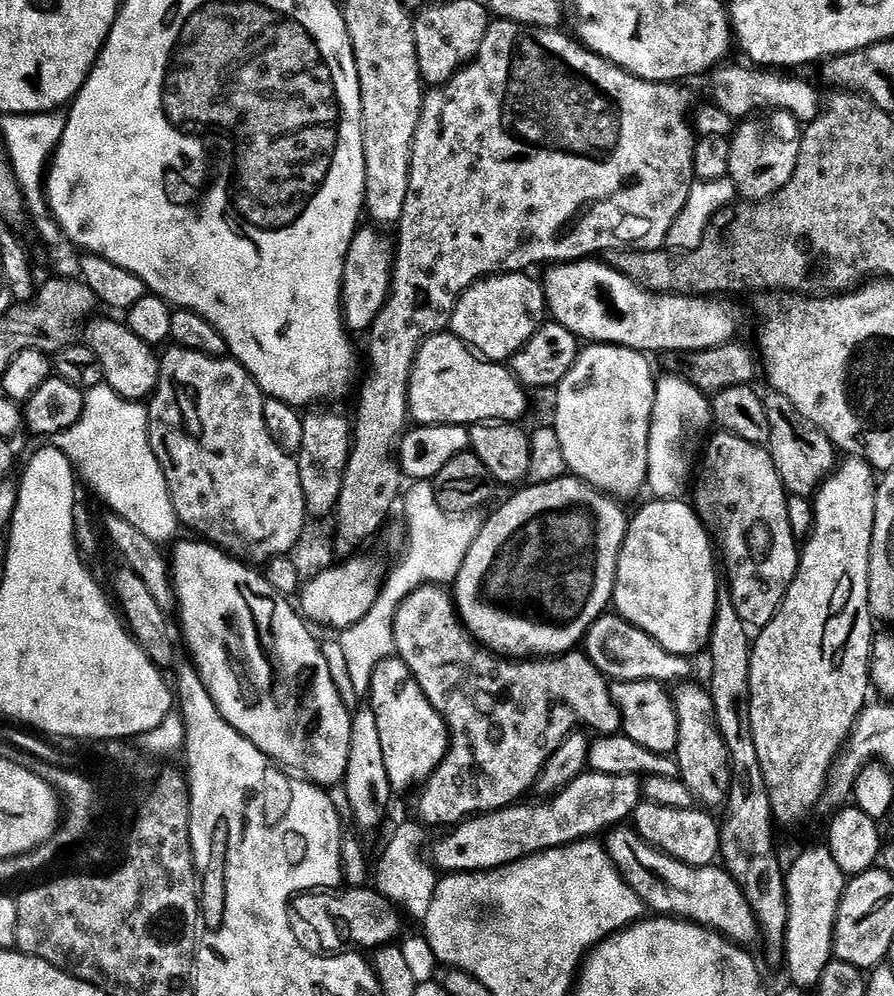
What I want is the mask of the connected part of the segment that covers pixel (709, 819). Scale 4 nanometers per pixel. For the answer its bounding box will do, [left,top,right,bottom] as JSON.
[630,802,721,868]

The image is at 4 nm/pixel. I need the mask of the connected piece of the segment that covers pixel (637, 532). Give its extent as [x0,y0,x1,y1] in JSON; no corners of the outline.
[614,498,722,658]

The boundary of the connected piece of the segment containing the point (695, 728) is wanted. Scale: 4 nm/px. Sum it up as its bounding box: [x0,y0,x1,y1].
[671,682,732,810]

